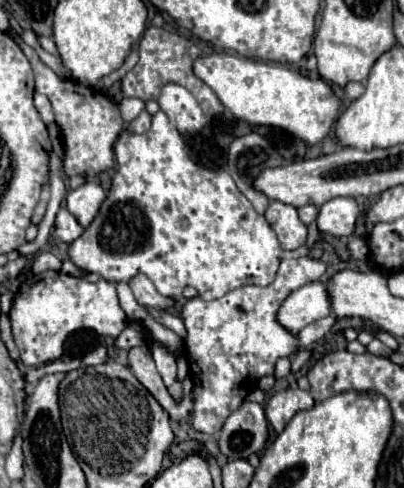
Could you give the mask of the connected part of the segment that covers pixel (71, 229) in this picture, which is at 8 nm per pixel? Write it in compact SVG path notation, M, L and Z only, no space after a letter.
M60 207L58 215L56 215L56 225L54 225L54 235L60 237L66 243L72 243L74 239L78 239L82 235L82 225L76 221L76 217L66 209Z

